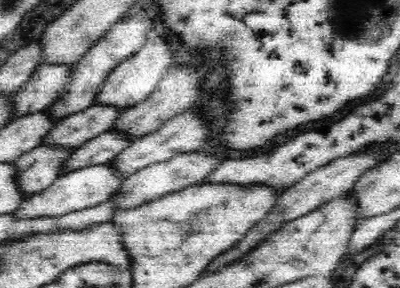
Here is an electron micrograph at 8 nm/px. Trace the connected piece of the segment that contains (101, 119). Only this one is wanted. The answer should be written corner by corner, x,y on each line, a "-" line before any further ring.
93,104
55,123
41,145
79,148
88,140
113,129
115,120
125,109
127,108

